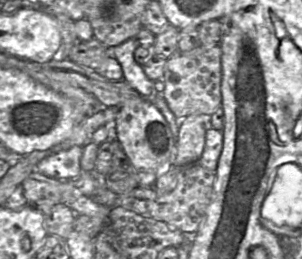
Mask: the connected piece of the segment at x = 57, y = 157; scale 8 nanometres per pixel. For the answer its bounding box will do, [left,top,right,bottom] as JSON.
[36,146,82,180]

